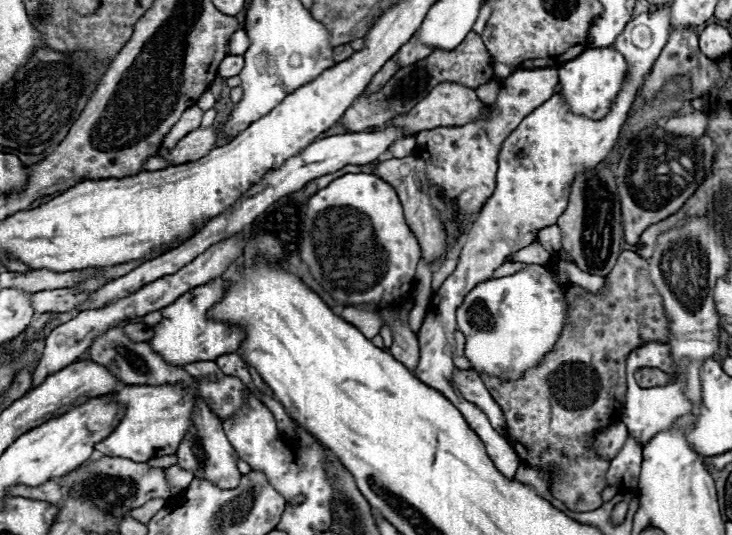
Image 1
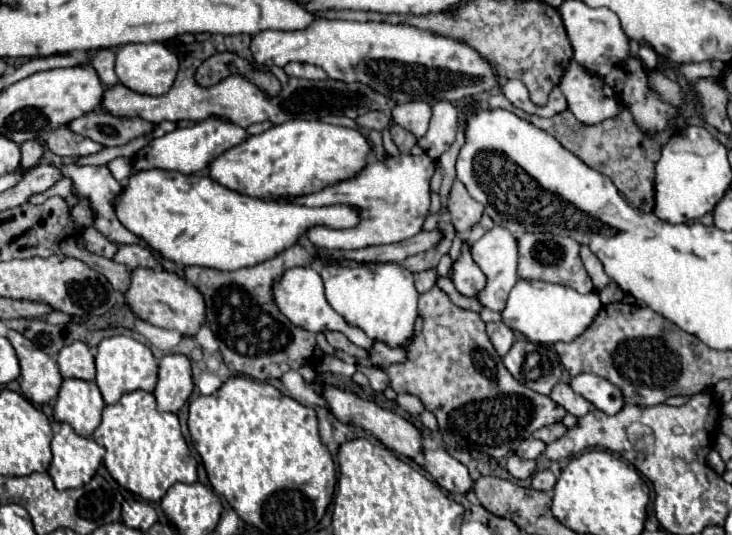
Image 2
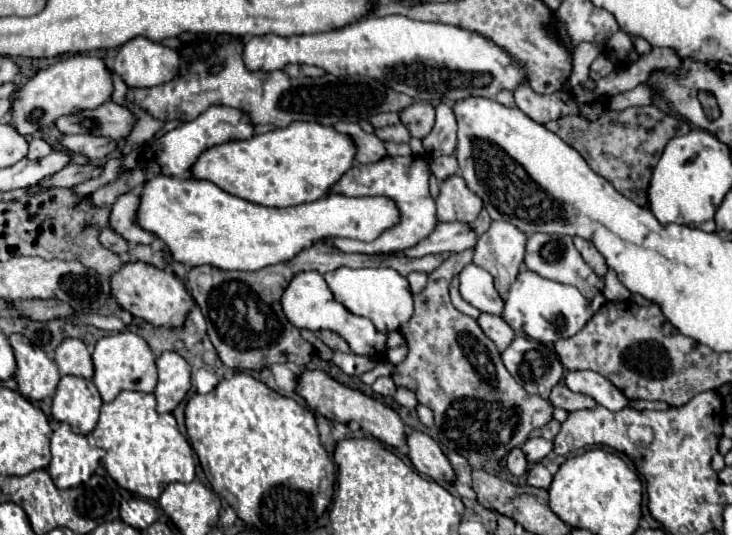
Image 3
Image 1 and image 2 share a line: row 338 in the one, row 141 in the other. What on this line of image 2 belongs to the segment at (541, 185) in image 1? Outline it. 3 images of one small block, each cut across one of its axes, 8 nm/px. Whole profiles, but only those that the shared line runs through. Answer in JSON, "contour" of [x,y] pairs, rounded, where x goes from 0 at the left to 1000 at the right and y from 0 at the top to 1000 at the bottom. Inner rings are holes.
{"contour":[[[609,187],[596,191],[590,198],[590,221],[587,221],[585,247],[571,262],[571,273],[587,295],[598,299],[623,258],[623,228],[626,228],[626,206]]]}

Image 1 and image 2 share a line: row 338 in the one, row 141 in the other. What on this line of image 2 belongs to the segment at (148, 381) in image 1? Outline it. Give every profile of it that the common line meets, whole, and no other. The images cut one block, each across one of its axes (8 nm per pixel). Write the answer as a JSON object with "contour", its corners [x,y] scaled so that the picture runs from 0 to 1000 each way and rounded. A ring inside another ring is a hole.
{"contour":[[[128,206],[98,224],[93,239],[139,273],[169,273],[183,258],[202,254],[213,232],[194,221],[158,221],[153,213],[142,213],[142,206]]]}

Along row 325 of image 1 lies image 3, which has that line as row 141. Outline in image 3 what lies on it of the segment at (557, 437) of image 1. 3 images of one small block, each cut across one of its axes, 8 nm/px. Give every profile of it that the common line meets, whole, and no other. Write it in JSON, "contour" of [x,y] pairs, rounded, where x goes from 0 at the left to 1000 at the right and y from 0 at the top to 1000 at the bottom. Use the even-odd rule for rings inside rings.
{"contour":[[[896,198],[877,202],[855,202],[850,209],[825,206],[814,224],[803,224],[795,217],[776,217],[760,224],[760,250],[779,269],[784,280],[795,288],[803,310],[828,333],[844,359],[858,370],[866,370],[872,385],[883,385],[883,355],[888,340],[888,325],[893,307],[902,299],[902,288],[913,262],[921,254],[937,250],[943,243],[937,224],[907,213]]]}

